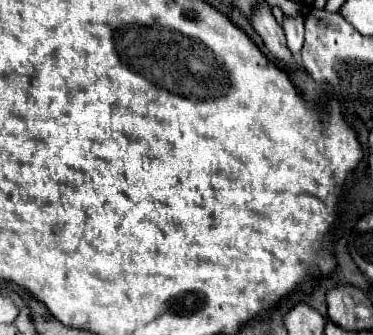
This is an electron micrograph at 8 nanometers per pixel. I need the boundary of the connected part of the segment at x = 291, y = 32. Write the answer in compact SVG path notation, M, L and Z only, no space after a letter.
M285 16L283 30L287 38L287 48L291 52L301 52L303 48L303 16Z

